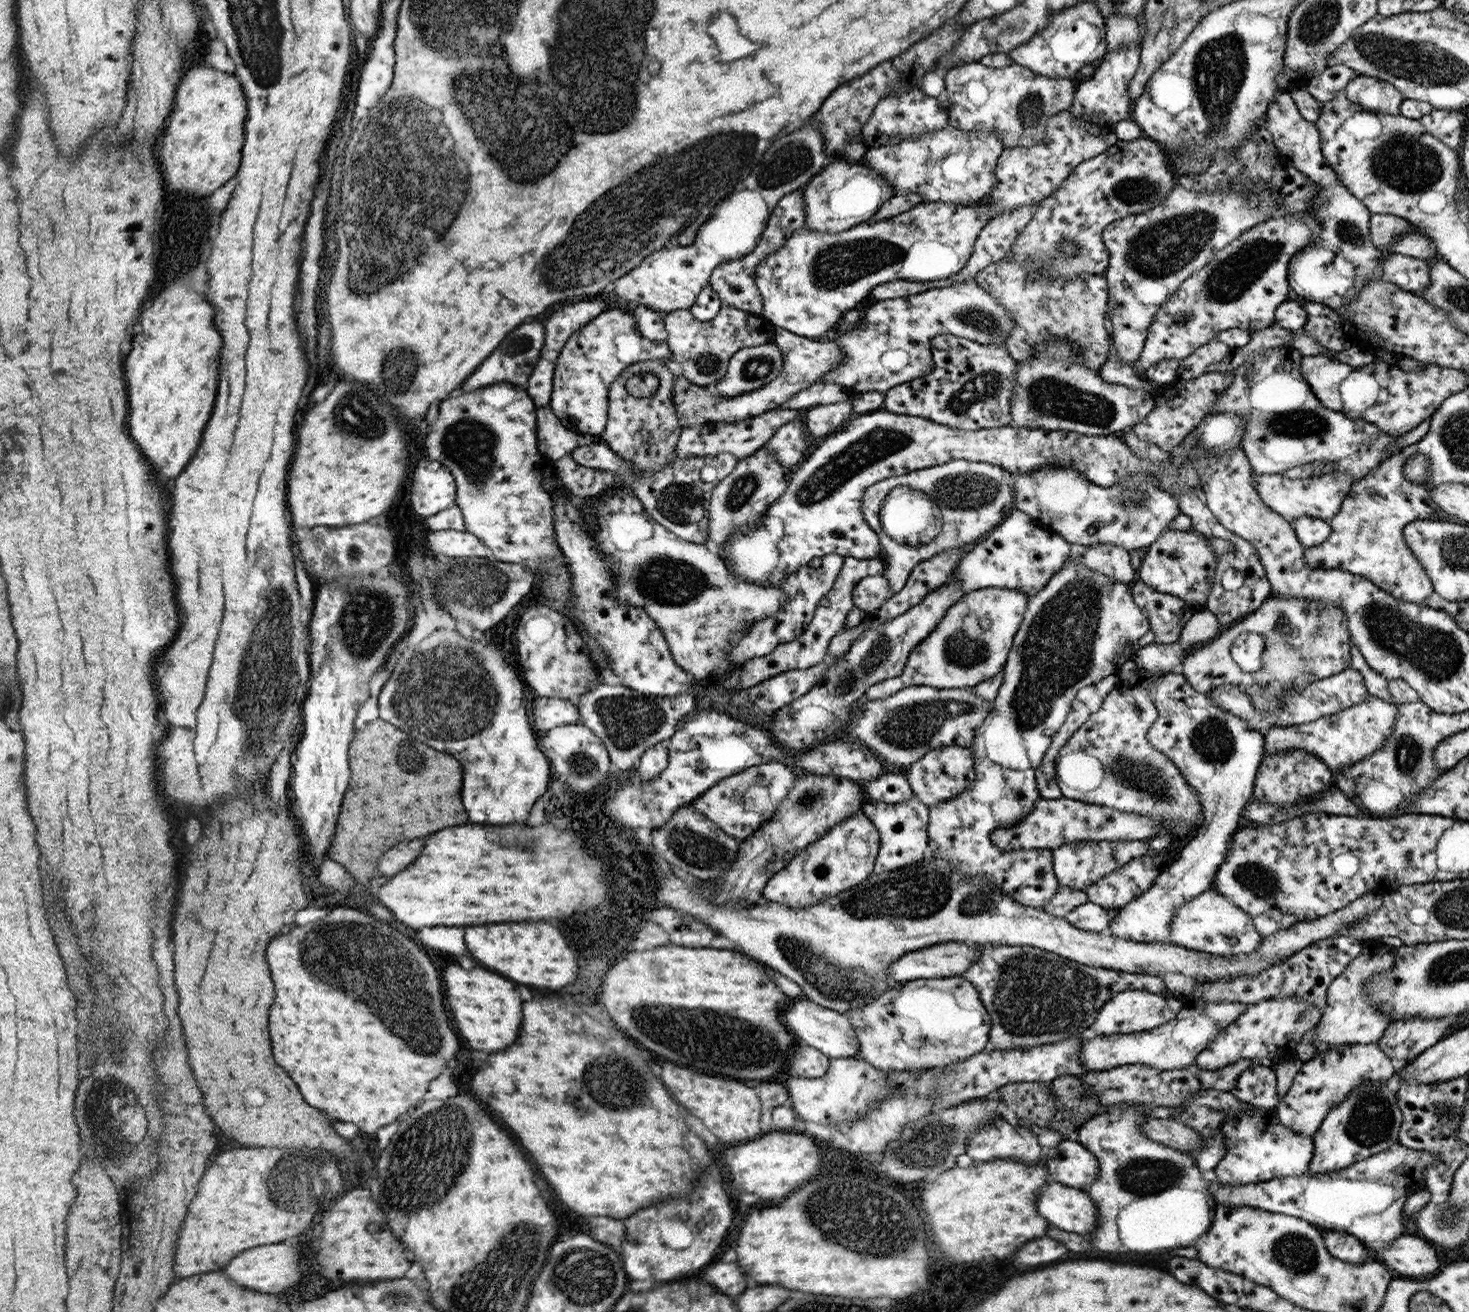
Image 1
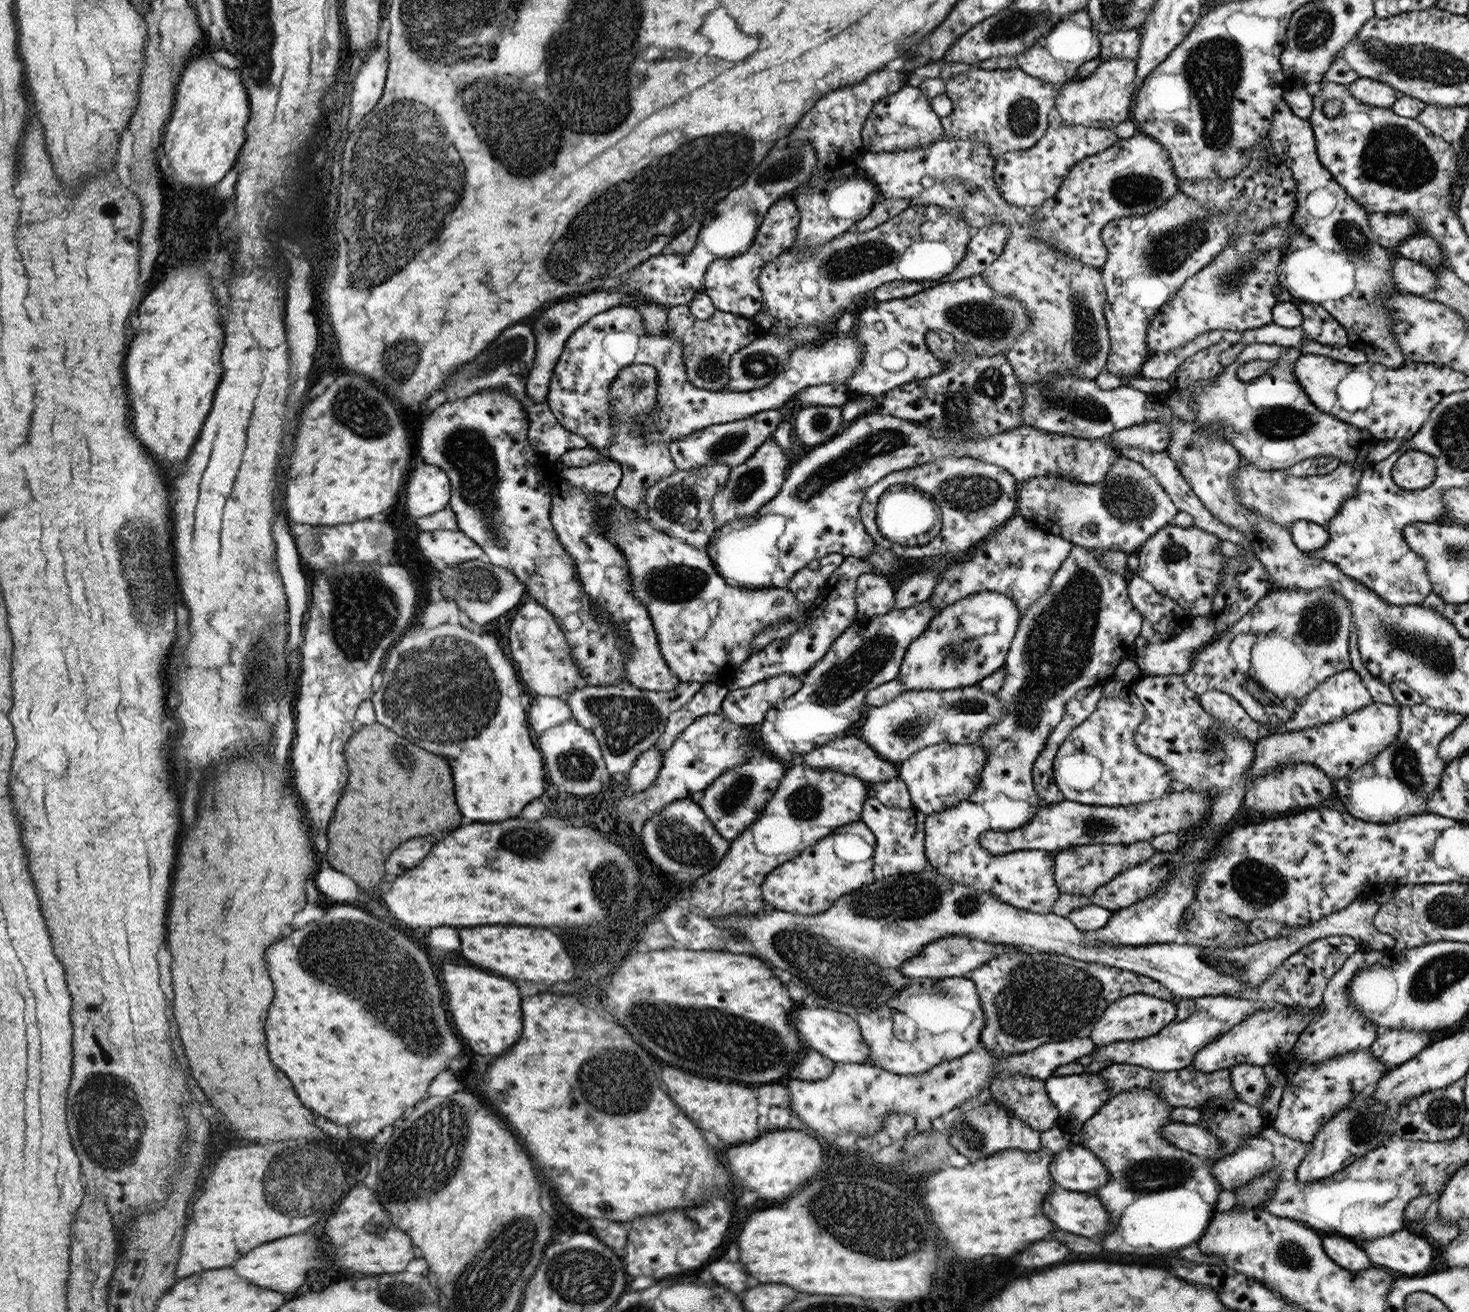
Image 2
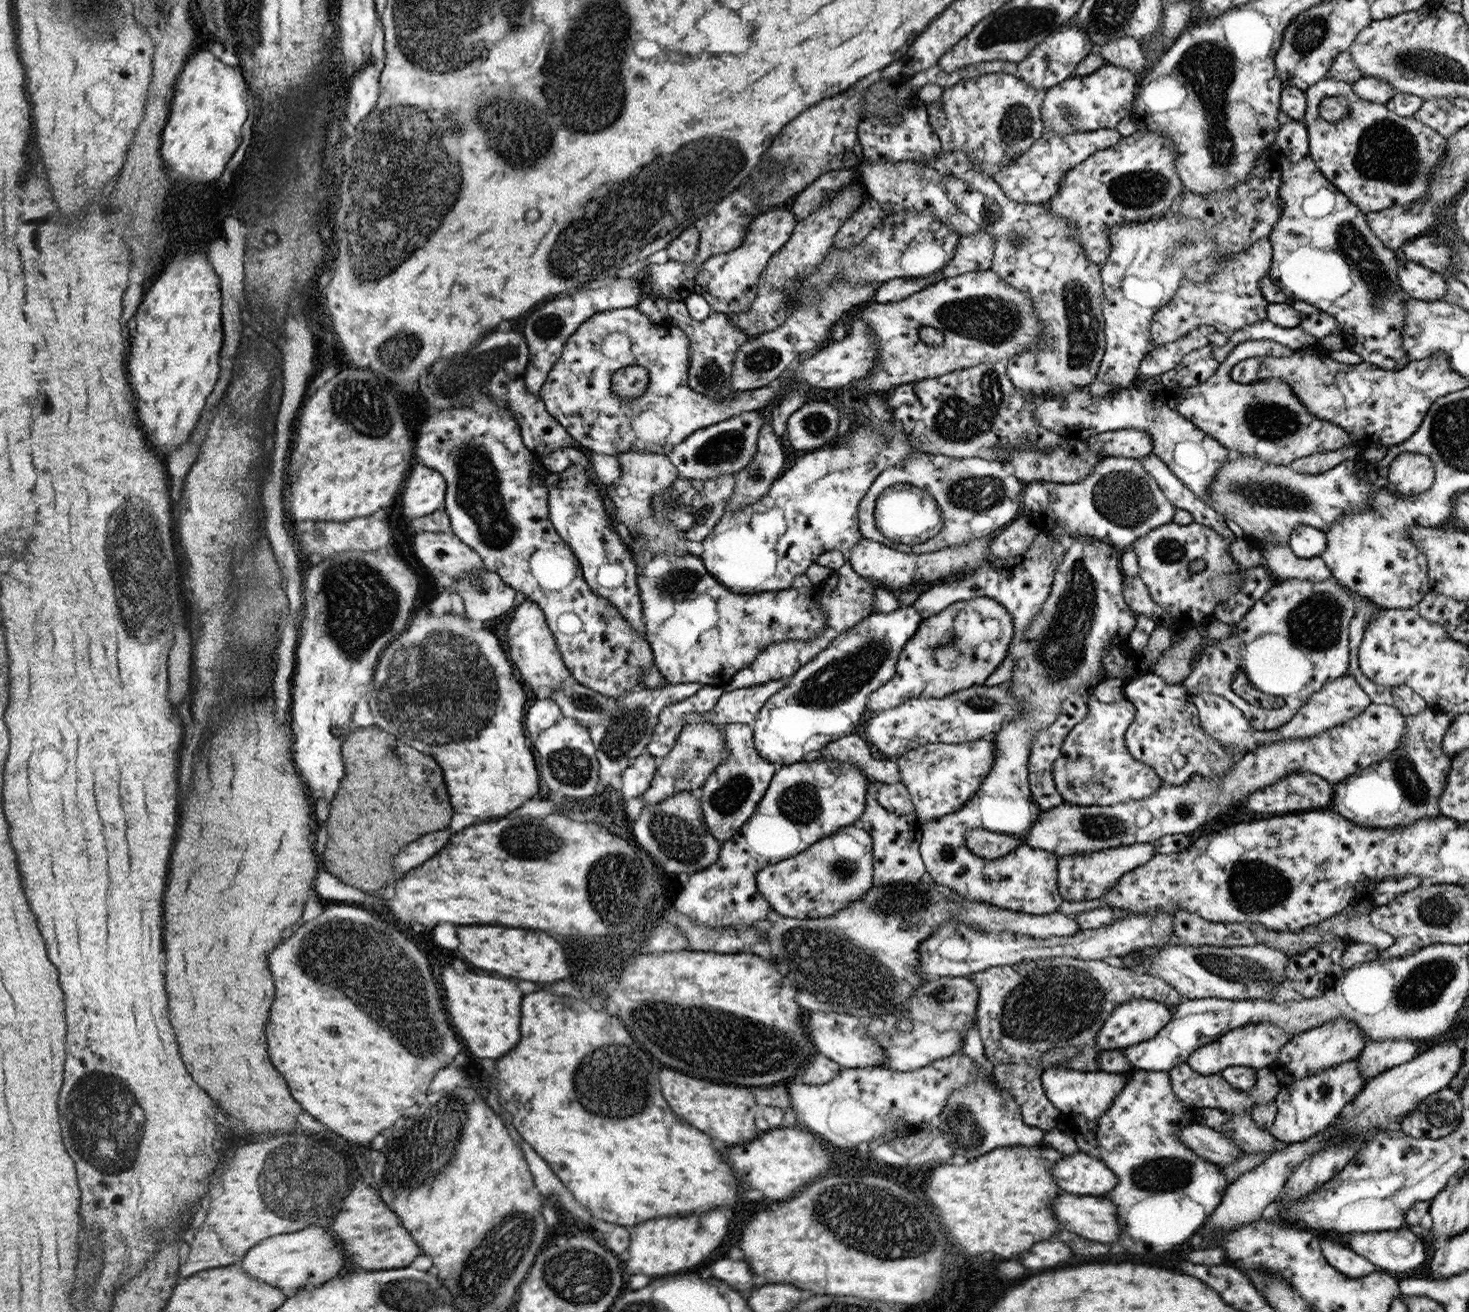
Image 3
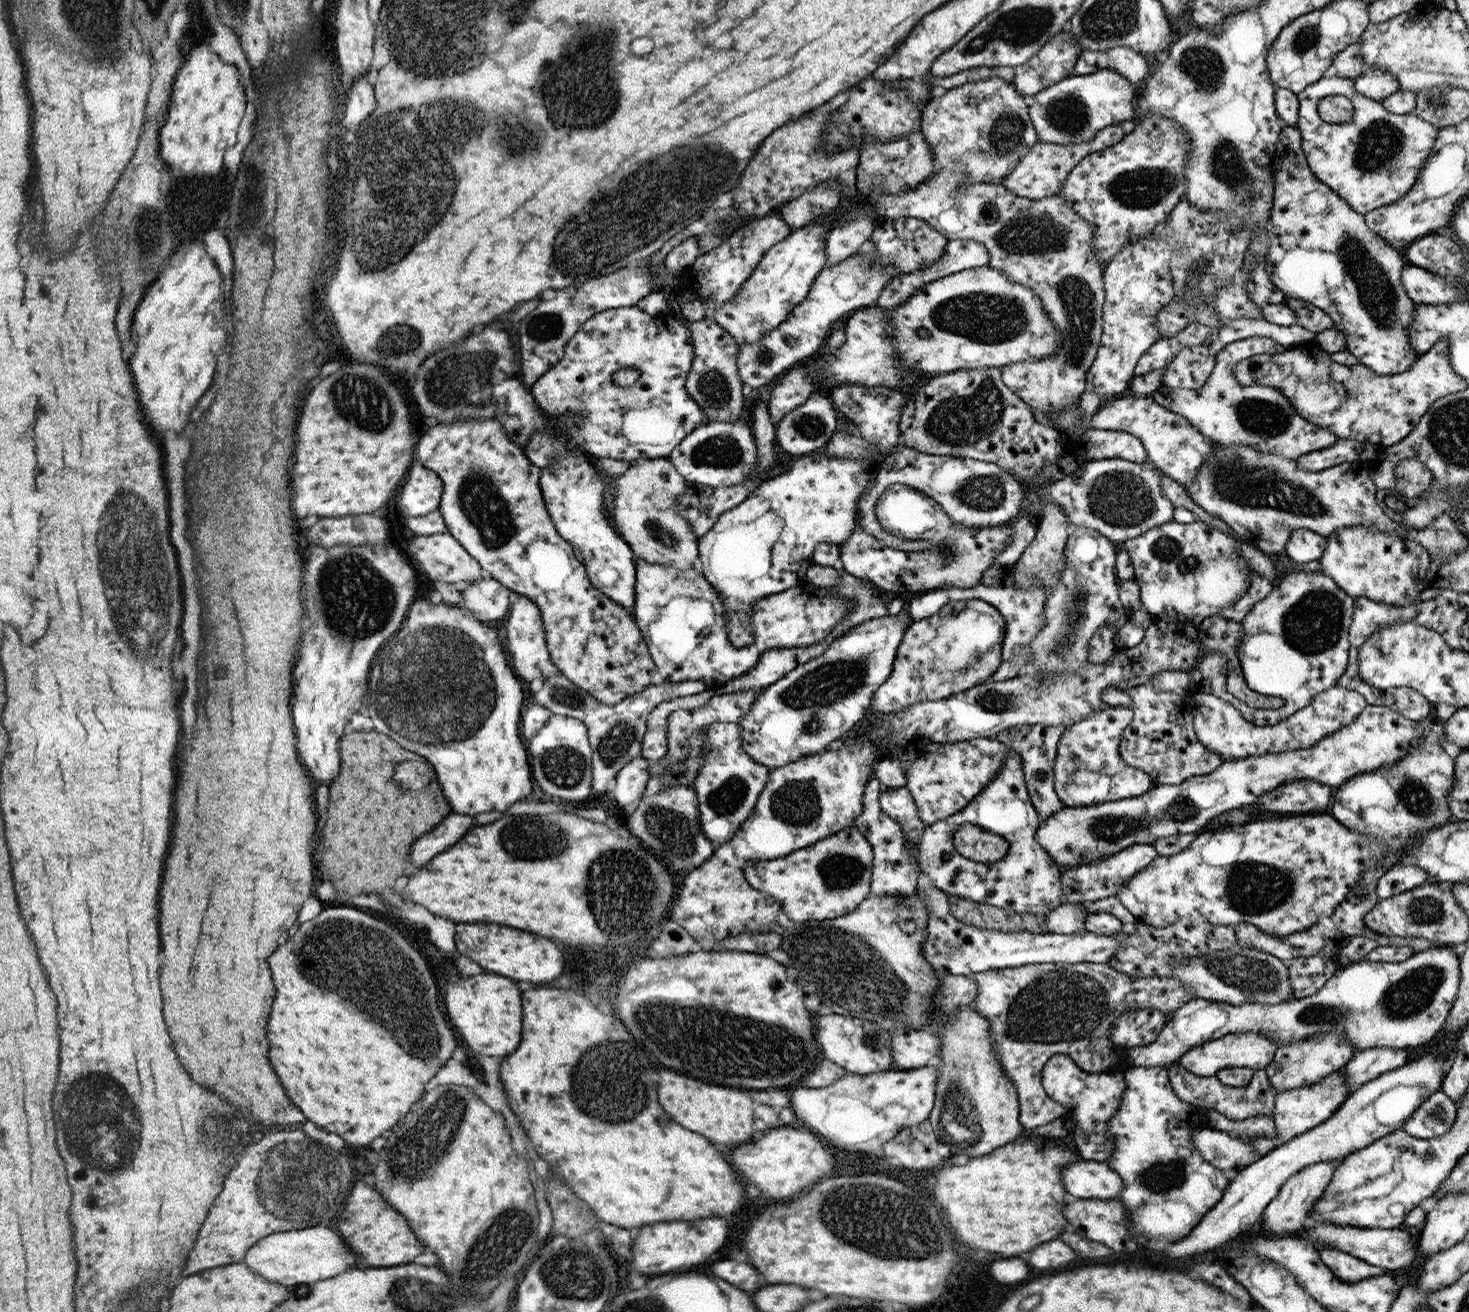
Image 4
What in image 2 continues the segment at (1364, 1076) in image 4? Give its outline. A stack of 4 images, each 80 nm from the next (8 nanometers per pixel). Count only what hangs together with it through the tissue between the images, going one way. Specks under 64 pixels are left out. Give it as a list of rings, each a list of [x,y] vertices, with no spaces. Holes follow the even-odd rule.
[[[1392,1030],[1380,1033],[1369,1051],[1388,1069],[1393,1069],[1417,1056],[1430,1044],[1430,1032]]]

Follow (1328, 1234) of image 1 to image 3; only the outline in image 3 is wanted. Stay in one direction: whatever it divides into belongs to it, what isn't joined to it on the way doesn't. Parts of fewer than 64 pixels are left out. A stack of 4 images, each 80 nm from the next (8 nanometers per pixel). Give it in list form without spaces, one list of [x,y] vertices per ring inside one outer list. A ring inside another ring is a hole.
[[[1322,1237],[1321,1251],[1330,1266],[1350,1278],[1360,1278],[1380,1270],[1369,1260],[1350,1250],[1336,1237]]]

